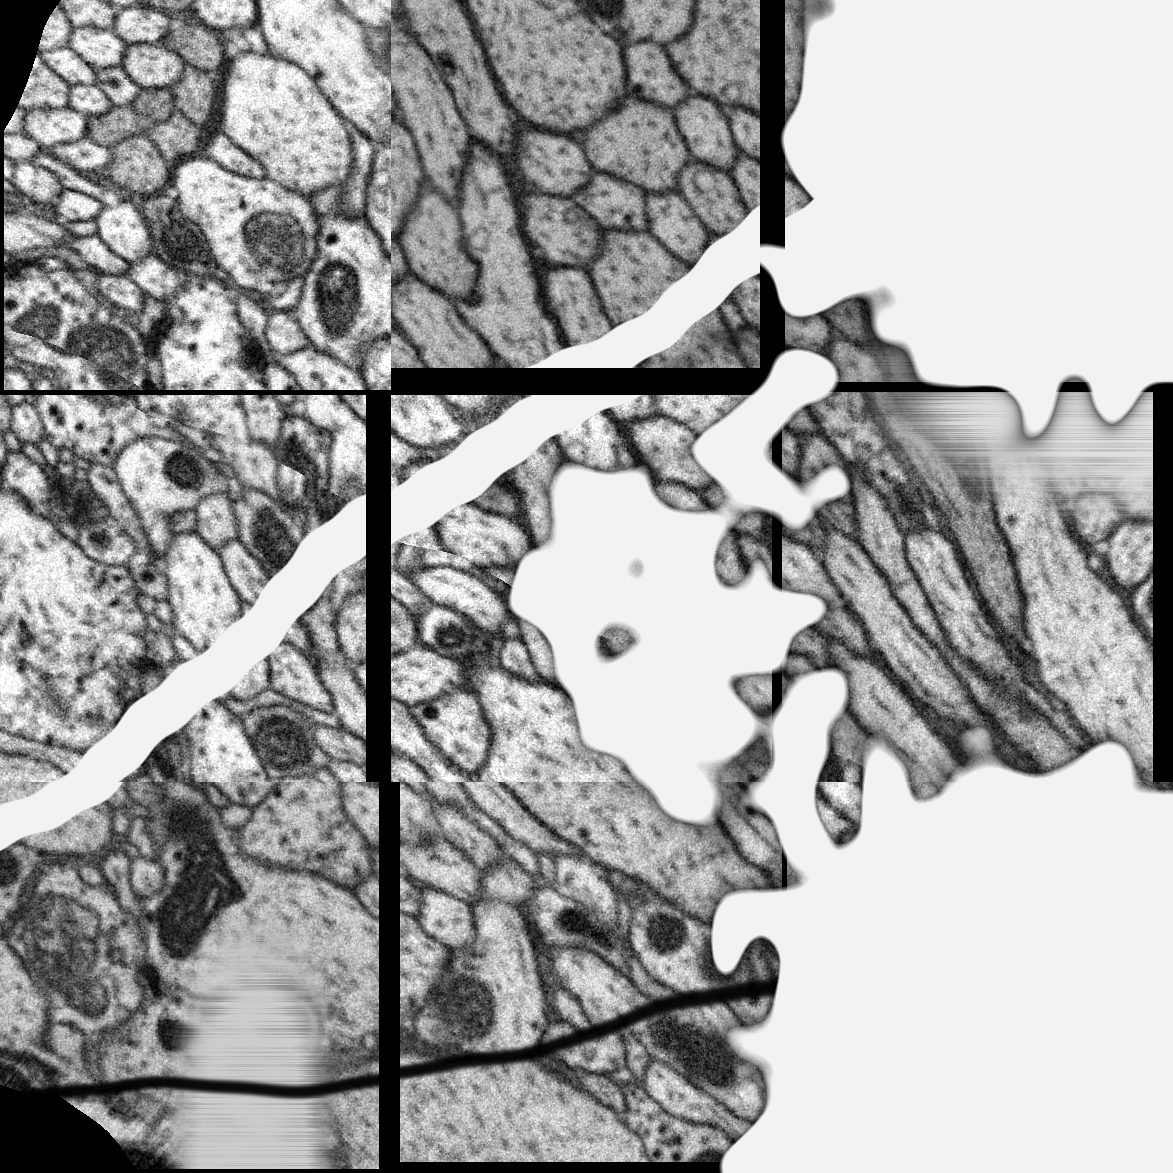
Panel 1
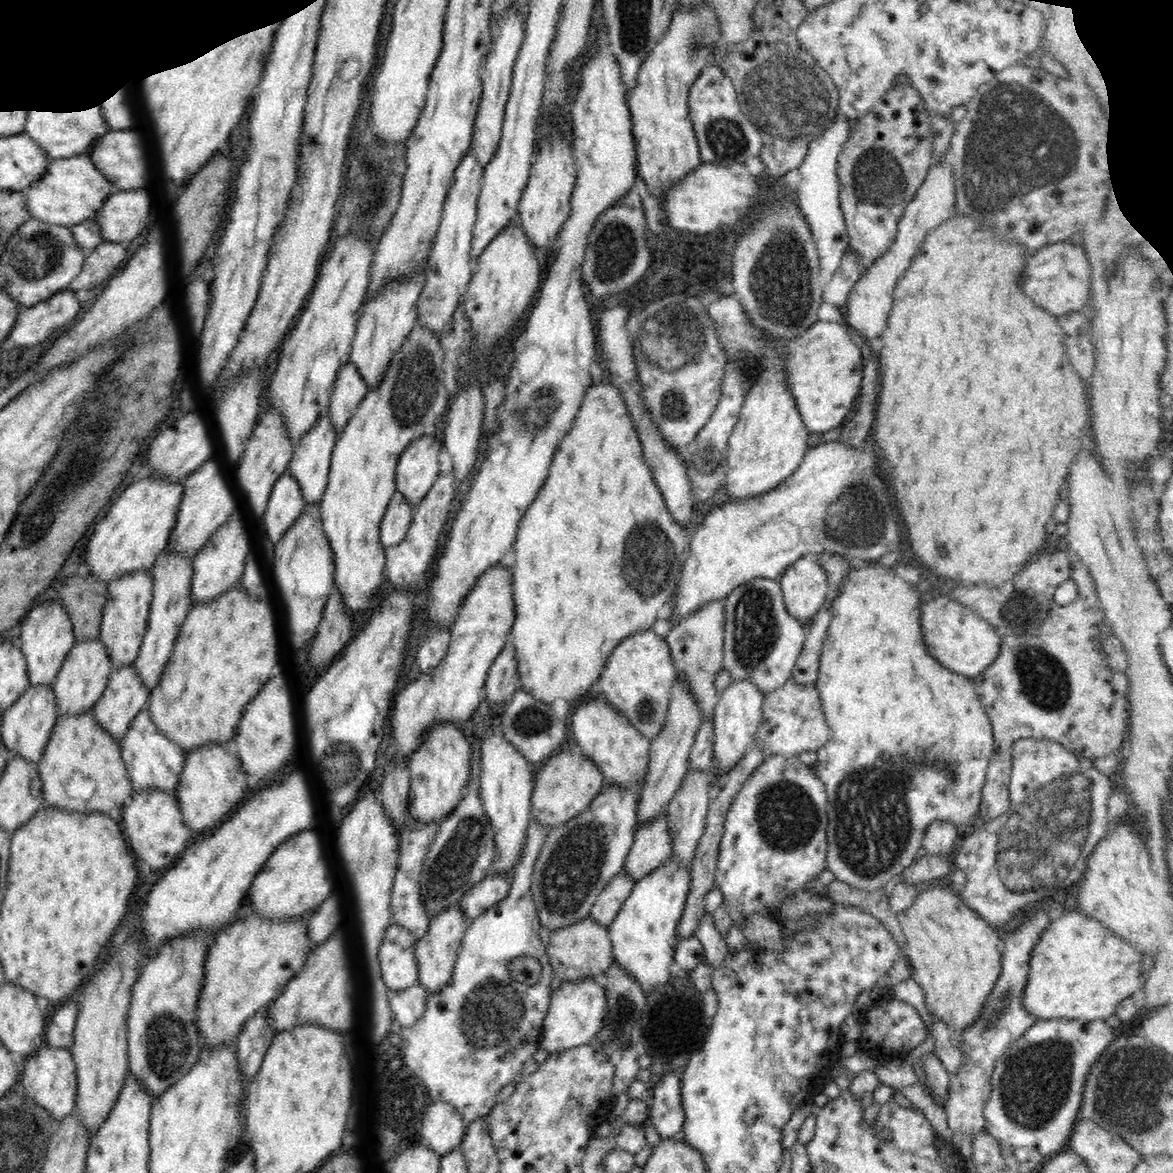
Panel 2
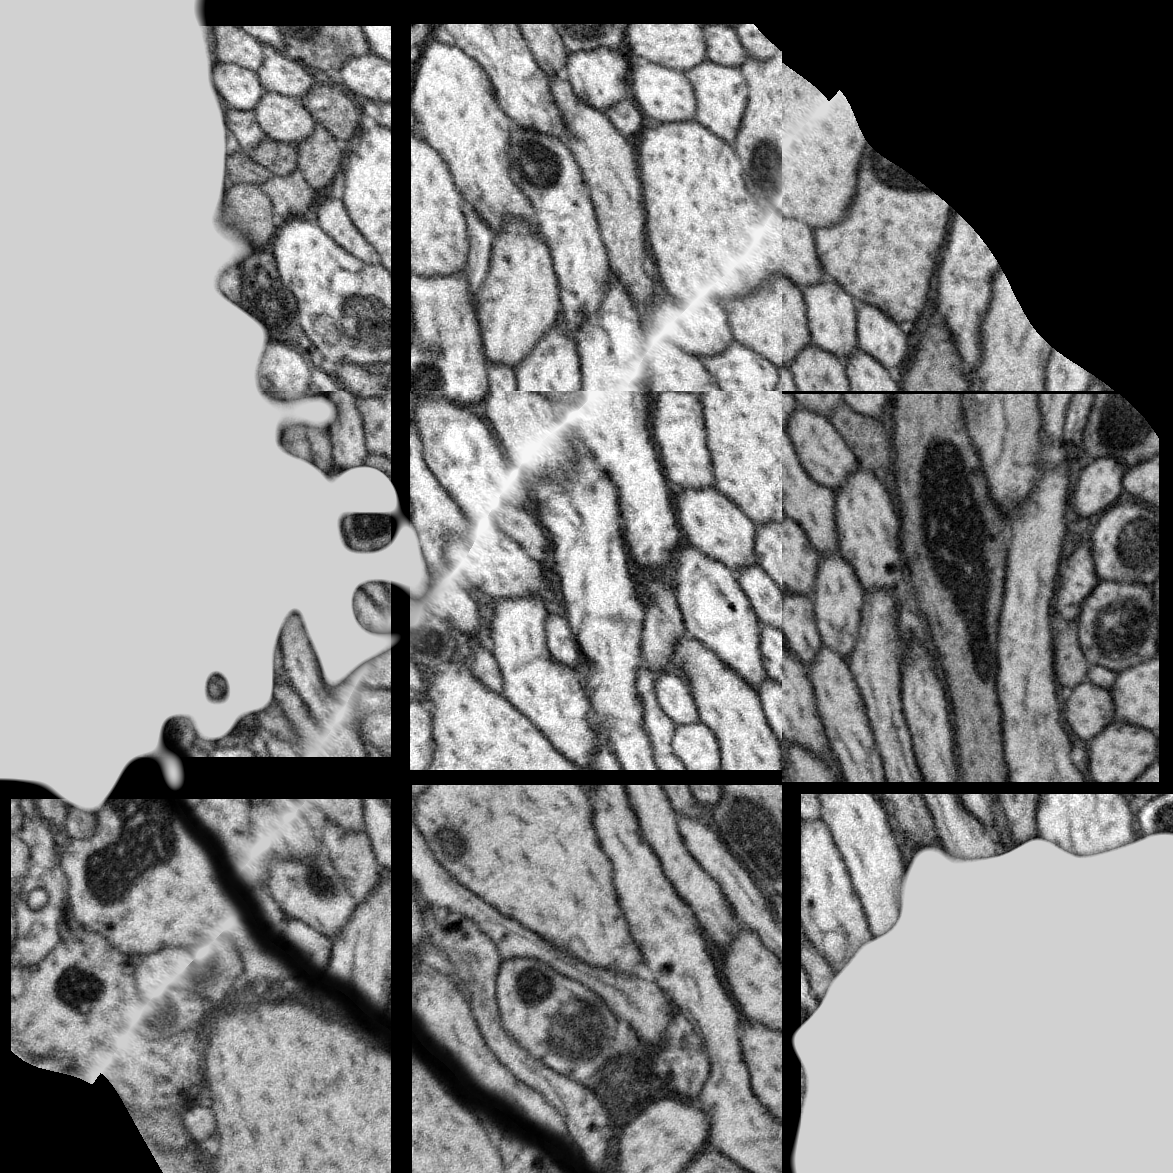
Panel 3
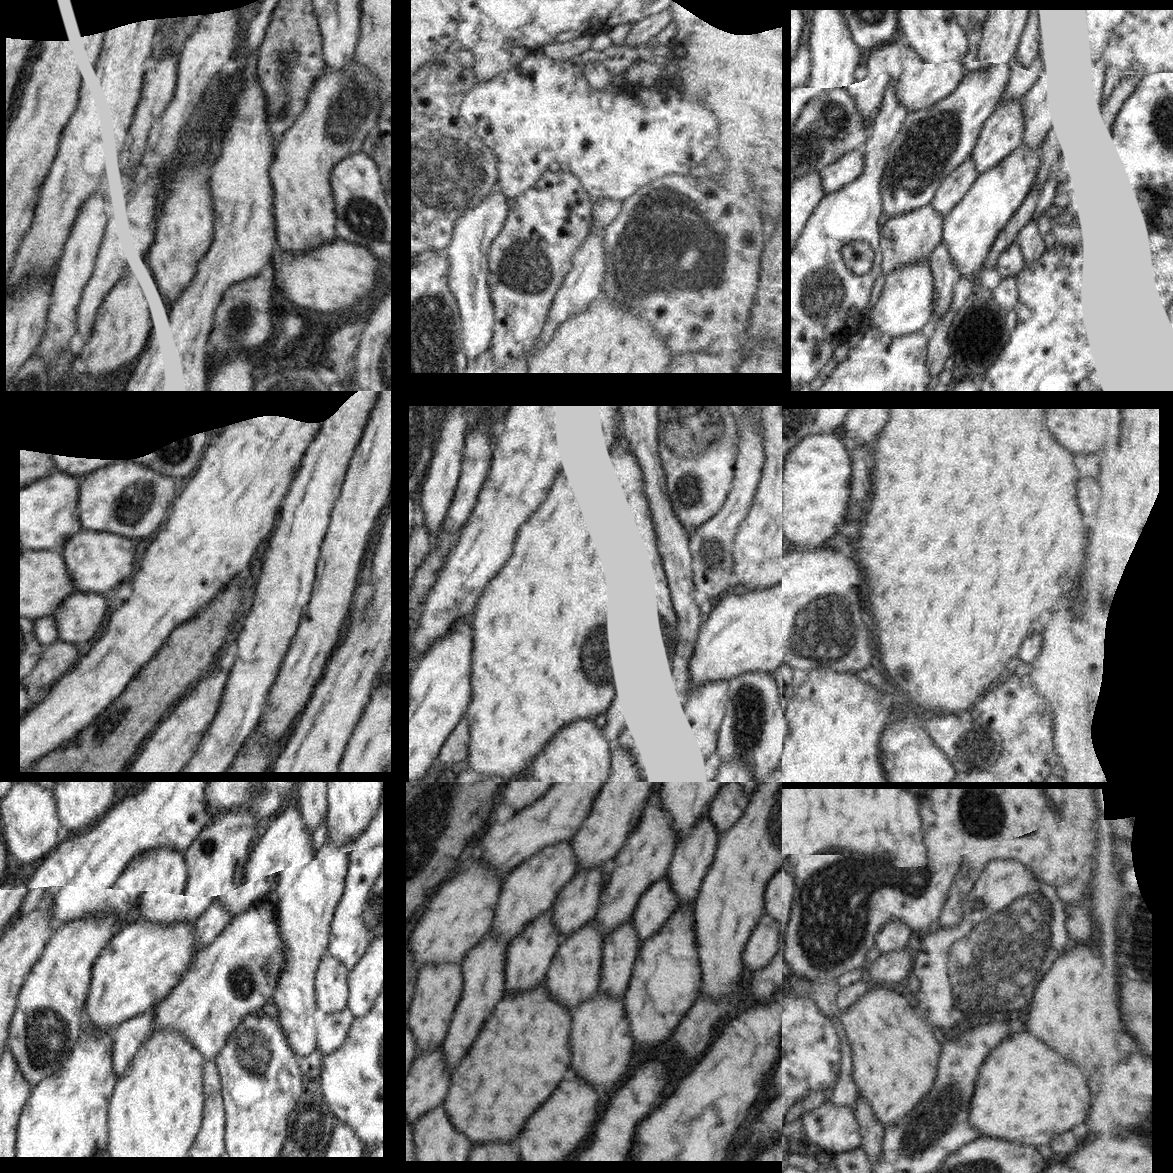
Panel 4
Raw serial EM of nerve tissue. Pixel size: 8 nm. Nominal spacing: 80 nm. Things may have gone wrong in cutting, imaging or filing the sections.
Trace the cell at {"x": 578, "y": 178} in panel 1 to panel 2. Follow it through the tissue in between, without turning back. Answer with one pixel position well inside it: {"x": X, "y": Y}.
{"x": 152, "y": 822}

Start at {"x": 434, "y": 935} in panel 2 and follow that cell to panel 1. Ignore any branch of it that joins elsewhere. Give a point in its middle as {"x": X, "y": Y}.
{"x": 264, "y": 419}

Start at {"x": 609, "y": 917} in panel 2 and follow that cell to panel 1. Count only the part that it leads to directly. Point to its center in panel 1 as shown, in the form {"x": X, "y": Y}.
{"x": 247, "y": 577}

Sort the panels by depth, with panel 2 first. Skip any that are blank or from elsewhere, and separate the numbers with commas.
2, 4, 3, 1

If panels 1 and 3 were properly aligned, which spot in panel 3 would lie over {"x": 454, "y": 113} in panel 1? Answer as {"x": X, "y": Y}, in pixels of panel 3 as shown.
{"x": 601, "y": 272}

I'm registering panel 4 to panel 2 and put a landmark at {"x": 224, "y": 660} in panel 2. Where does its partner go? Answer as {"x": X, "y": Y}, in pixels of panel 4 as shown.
{"x": 517, "y": 1069}

